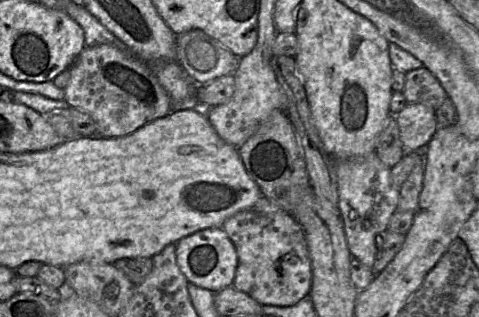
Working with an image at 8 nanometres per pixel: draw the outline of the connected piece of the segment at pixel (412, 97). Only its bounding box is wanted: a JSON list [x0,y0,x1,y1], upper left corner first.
[403,67,449,109]

